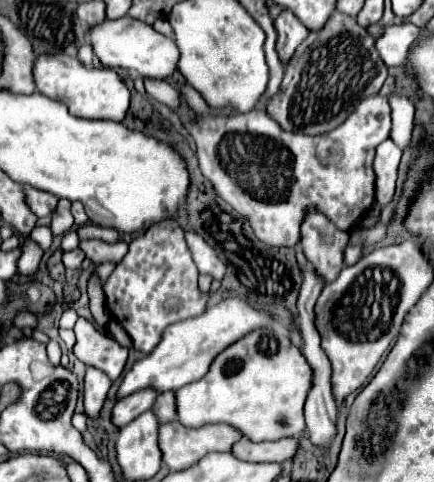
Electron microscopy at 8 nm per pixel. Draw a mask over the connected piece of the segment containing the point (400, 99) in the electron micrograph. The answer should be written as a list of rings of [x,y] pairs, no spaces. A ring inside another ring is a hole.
[[[402,93],[390,95],[390,107],[392,107],[392,129],[390,139],[404,151],[412,137],[412,125],[414,125],[414,105],[412,99]]]

